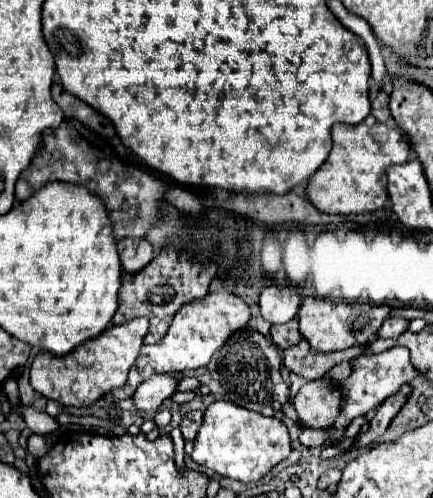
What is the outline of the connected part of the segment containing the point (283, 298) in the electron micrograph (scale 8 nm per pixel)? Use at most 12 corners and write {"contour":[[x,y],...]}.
{"contour":[[269,284],[261,290],[261,316],[285,324],[297,316],[301,296]]}

